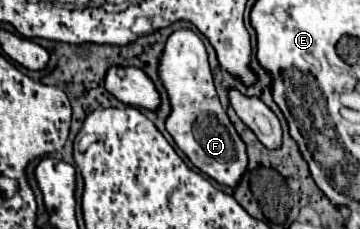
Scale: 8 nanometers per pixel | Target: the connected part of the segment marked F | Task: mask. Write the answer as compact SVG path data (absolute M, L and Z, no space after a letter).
M176 29L164 45L158 61L158 77L168 93L170 115L166 117L166 131L172 135L178 149L208 177L222 185L234 187L248 165L246 147L232 127L226 111L218 101L208 57L200 35L192 29Z

